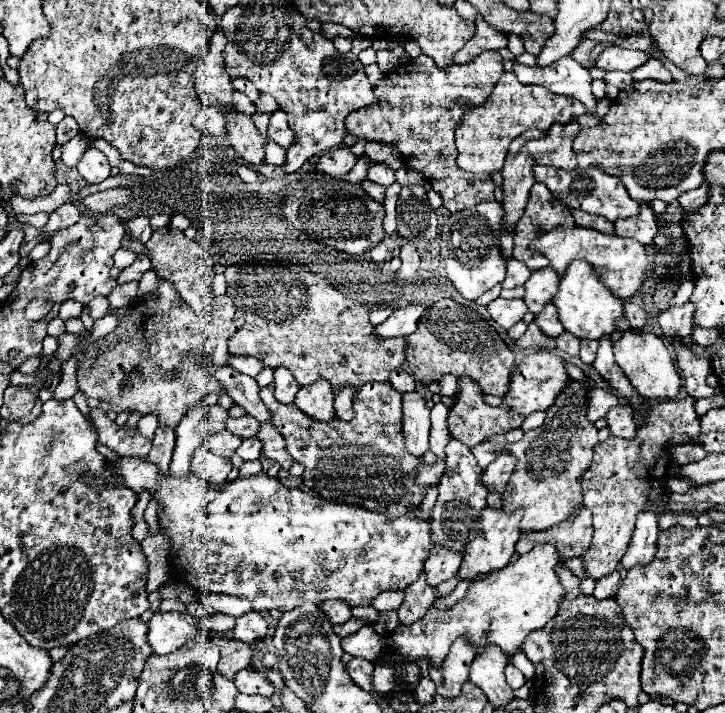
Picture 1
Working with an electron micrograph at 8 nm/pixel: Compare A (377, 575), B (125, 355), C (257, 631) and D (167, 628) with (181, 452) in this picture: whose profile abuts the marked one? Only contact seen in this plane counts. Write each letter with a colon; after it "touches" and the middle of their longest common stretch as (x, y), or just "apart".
A: touches (183, 474)
B: touches (188, 410)
C: apart
D: apart

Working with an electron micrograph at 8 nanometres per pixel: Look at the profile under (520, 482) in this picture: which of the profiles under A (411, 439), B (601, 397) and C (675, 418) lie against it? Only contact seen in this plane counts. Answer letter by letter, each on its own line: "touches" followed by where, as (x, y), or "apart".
A: apart
B: touches (586, 408)
C: touches (584, 472)

